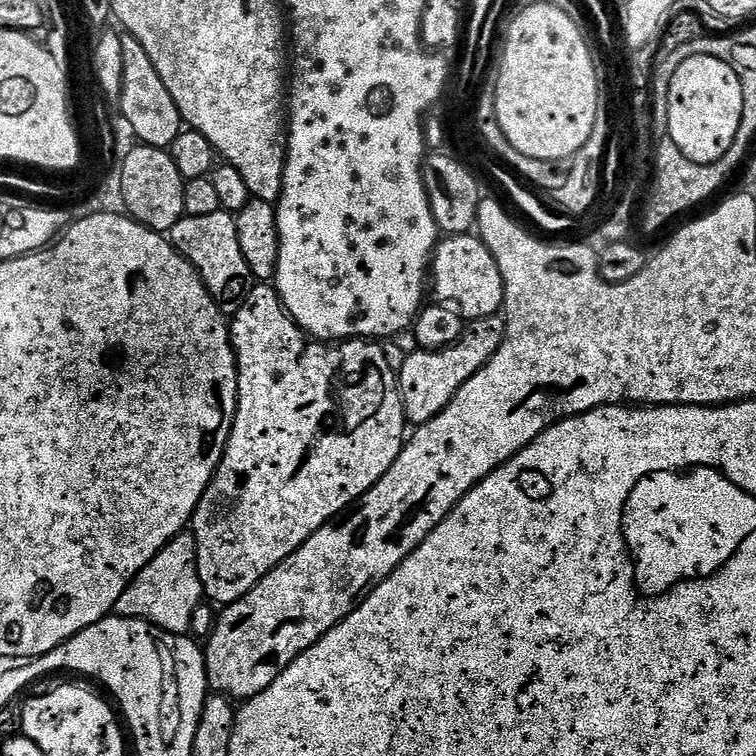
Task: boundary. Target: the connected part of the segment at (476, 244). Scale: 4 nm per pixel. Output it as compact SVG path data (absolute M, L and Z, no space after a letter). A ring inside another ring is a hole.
M476 234L448 236L441 239L440 243L436 245L430 265L430 284L431 287L436 287L437 298L435 299L437 301L455 306L460 315L469 321L497 315L504 307L504 279L498 270L498 262L494 258L494 254L490 254L490 250L484 245L484 241Z

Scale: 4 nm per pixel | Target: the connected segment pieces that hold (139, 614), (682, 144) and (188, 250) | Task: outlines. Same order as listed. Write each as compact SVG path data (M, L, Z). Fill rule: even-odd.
M185 530L162 546L159 554L130 581L122 598L118 598L114 612L131 620L144 620L175 636L183 636L191 633L194 610L202 607L204 599L204 587L198 578L196 537Z
M686 58L686 62L678 66L678 70L674 71L674 76L670 79L667 139L672 140L674 146L678 146L678 150L682 150L686 158L690 158L690 162L713 164L722 159L726 150L730 150L730 146L734 146L738 126L742 126L742 82L738 74L734 74L732 67L718 58Z
M223 210L206 214L206 218L184 216L166 234L174 247L194 266L212 299L219 302L221 312L234 314L254 287L254 277L238 246L238 226L233 213Z

